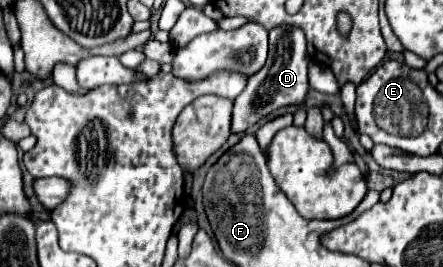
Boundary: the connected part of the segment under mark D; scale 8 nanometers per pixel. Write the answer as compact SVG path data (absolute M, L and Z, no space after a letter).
M276 27L276 31L270 31L270 53L266 65L248 79L244 91L234 99L232 133L244 133L280 107L302 105L308 97L308 89L308 53L304 33L294 27Z

